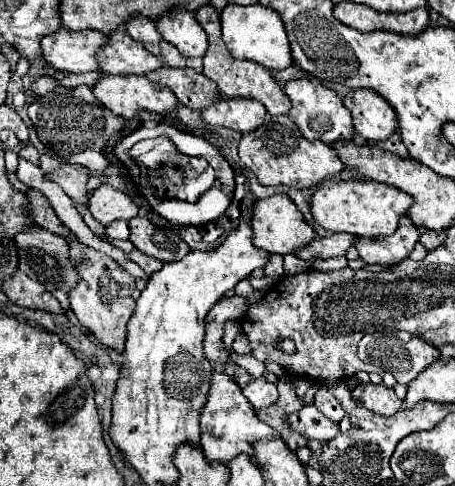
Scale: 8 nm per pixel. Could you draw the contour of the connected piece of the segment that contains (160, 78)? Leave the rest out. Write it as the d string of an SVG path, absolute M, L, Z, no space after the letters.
M160 67L148 73L146 77L158 85L168 87L182 105L196 109L196 111L202 111L222 99L222 95L218 95L218 87L214 81L206 79L204 75L188 67L184 69Z

